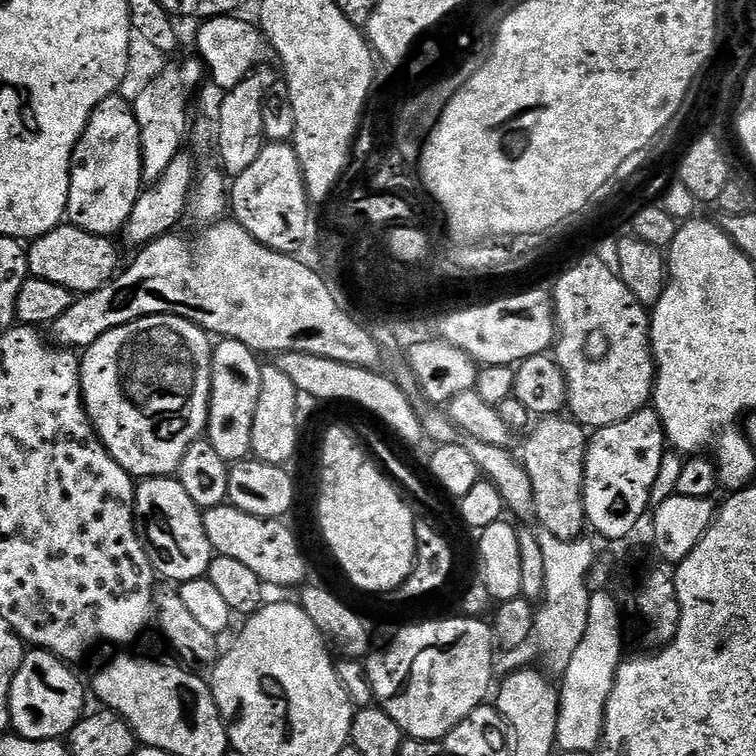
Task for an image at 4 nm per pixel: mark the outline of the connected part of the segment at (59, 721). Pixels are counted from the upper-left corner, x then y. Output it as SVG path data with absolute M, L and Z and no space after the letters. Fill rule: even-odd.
M47 650L33 651L13 676L8 712L12 715L11 731L21 740L60 740L82 719L84 688L60 660L59 655Z

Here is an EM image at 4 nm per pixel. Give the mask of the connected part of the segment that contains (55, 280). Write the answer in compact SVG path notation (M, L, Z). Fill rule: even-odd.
M67 222L59 224L54 230L42 234L27 245L28 270L37 280L45 280L54 286L62 286L67 292L83 294L93 292L106 286L121 271L120 252L112 245L113 241L106 236L95 236L86 230L76 228Z

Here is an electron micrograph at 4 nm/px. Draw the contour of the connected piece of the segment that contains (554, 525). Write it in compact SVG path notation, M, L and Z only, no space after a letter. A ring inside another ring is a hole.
M557 414L545 416L524 444L524 472L532 487L531 507L536 510L539 527L560 540L577 541L585 535L584 459L589 437L583 424Z

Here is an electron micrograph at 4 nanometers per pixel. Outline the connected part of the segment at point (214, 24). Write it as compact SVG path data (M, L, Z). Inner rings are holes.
M236 14L215 16L203 21L197 30L194 50L210 80L212 76L213 82L220 90L238 86L247 76L257 71L267 61L264 59L270 56L269 43L260 28L253 22L240 19Z

